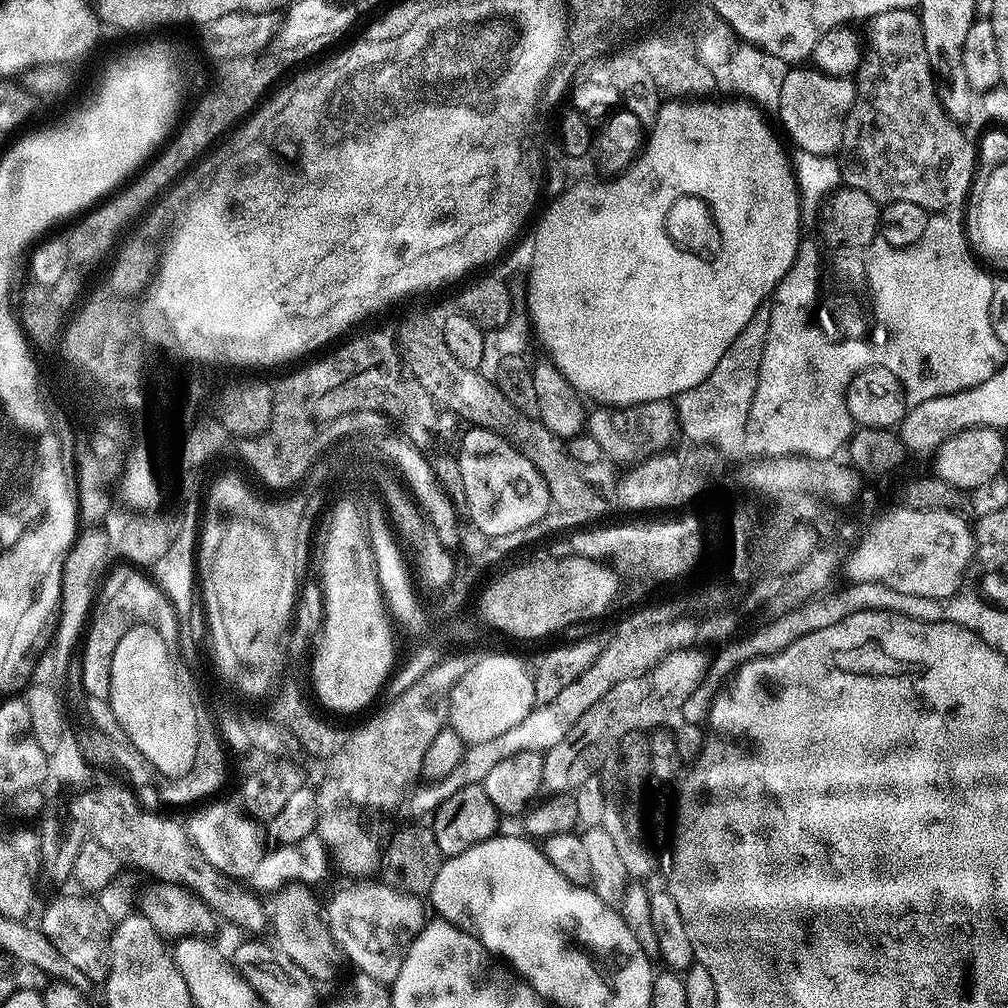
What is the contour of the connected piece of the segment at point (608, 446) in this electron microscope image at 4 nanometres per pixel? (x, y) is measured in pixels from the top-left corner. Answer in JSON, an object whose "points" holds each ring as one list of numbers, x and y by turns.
{"points":[[655,400,649,404,633,404,631,408,596,406,589,413,587,435,602,446,605,457,613,465,635,466,652,456,667,453,680,432,680,419,676,417,676,405,672,400]]}

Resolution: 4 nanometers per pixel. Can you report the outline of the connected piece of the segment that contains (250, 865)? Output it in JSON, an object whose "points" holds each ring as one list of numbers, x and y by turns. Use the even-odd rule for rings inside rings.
{"points":[[208,802,186,820,188,837,202,850,202,856,222,874,233,878,250,878,266,851,266,832,247,811,232,804,212,804]]}

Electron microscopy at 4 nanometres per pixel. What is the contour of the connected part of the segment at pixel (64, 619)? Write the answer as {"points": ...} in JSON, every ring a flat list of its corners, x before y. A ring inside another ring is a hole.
{"points":[[96,528,83,529,79,533,75,543,72,544,67,558,64,559,62,582,60,583,60,602,56,620,58,626,54,636,54,648,46,649,39,656,34,666,32,677,30,678,36,685,59,689,61,687,60,684,64,683,68,676,70,660,72,658,73,661,77,646,94,606,96,597,94,580,96,578,97,580,99,579,99,576,107,569,110,562,110,559,107,557,110,541,103,531,101,533,98,531,100,530]]}

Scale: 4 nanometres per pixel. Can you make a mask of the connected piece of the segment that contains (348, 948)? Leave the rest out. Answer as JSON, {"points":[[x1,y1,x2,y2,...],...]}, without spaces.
{"points":[[360,882,357,888,340,888,332,896,332,901,326,904,326,917,329,928,337,945,342,949,347,963,356,964,355,971,369,975,378,982,390,986,398,978,398,970,402,970,404,956,408,947,416,941,419,934,429,919,430,912,419,895,406,892,399,887,391,888,388,884,372,884,376,882]]}

